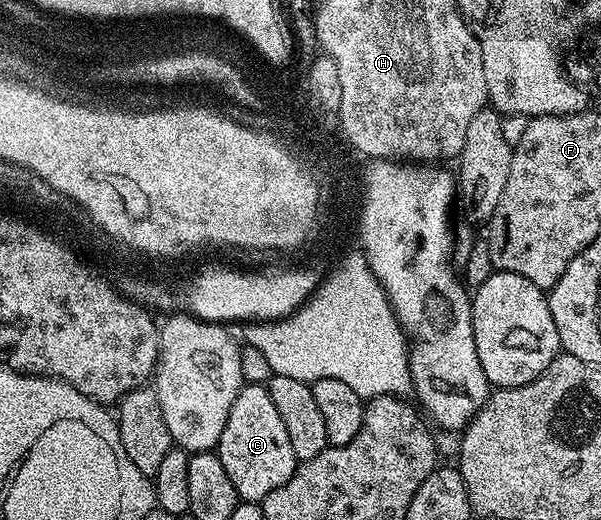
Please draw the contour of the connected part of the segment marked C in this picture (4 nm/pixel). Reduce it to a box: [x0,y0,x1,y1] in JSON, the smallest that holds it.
[215,384,299,503]

